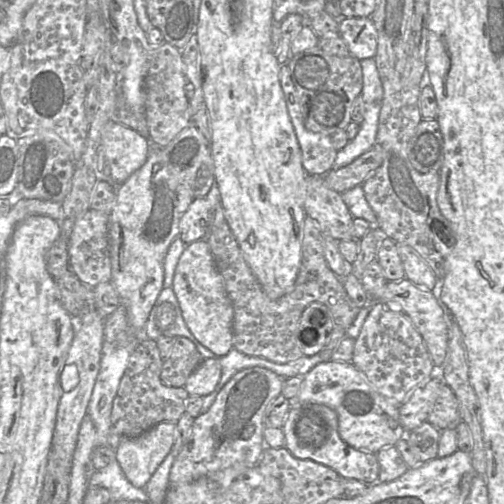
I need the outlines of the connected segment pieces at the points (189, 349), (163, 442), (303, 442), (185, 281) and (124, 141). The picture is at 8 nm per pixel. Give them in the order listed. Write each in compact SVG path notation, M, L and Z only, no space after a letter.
M175 337L169 357L163 361L161 382L167 387L184 387L202 361L202 356L189 339Z
M176 423L157 424L146 433L123 440L115 450L116 459L129 482L144 489L156 469L172 450Z
M293 403L281 428L284 432L286 443L285 448L298 459L309 459L319 464L325 465L345 479L356 479L367 485L378 482L379 463L375 453L364 450L357 450L348 446L338 432L338 415L330 407L324 404L315 403Z
M206 239L186 245L175 268L171 287L187 328L200 344L213 352L216 358L225 356L234 348L233 306Z
M109 122L101 137L101 148L105 163L110 167L110 182L115 186L124 183L135 171L146 162L151 149L150 140L136 131L116 122Z

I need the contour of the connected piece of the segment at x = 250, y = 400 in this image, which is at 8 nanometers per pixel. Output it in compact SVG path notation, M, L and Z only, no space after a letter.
M251 367L237 372L217 394L210 409L194 419L189 438L171 467L169 486L190 483L200 477L208 477L222 486L229 486L246 469L257 466L265 448L264 414L271 402L281 395L284 379L263 367Z

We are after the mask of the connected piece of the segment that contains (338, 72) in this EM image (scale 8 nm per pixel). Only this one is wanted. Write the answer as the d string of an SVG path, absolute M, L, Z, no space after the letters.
M313 47L291 55L286 65L298 93L306 129L330 137L340 130L345 130L352 121L354 100L361 95L363 88L360 60L352 55L329 55L321 48Z

